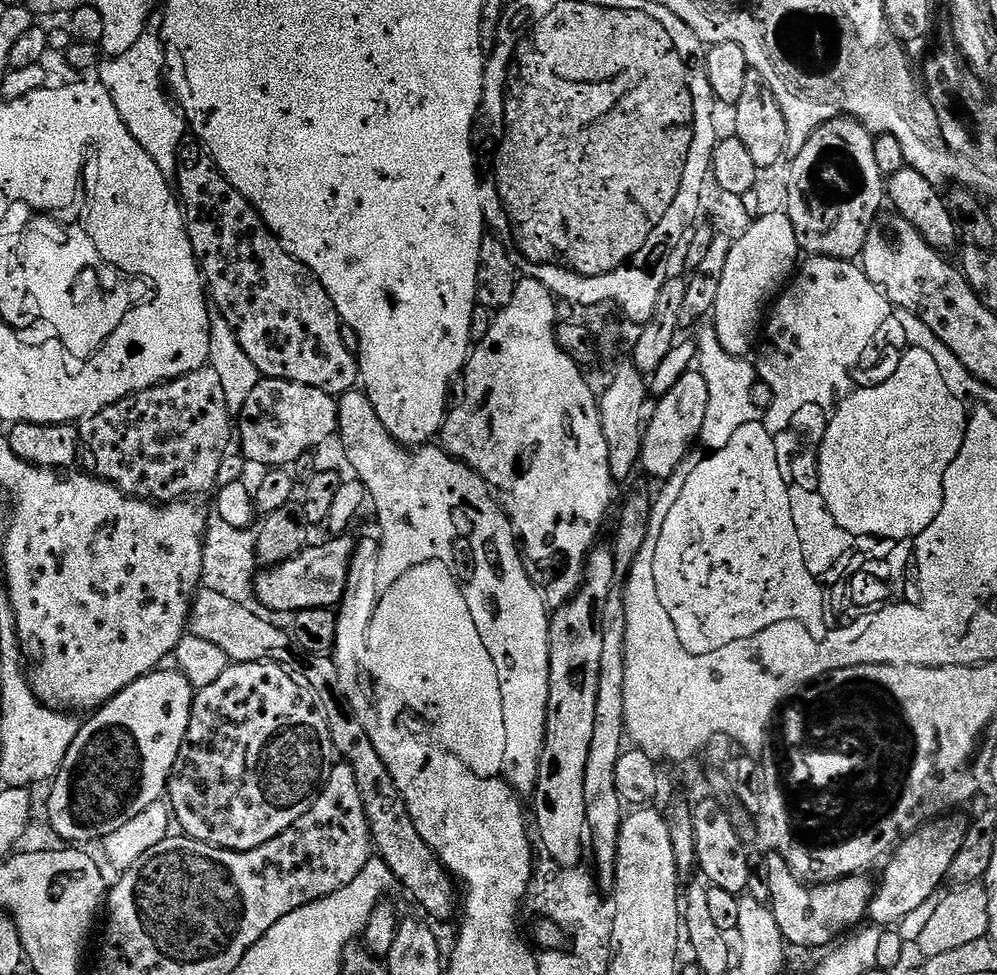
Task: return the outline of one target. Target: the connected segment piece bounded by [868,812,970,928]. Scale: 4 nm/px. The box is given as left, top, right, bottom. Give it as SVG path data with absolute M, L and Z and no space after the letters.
M951 812L926 822L909 834L907 843L897 848L891 863L881 871L882 883L877 883L869 906L868 916L875 925L882 928L899 925L900 920L918 911L937 895L936 890L949 877L953 860L967 836L970 822L962 815Z

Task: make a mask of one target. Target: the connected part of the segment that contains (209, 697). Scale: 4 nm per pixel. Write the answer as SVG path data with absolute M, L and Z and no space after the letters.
M232 662L228 664L216 681L212 681L208 686L195 693L192 701L192 713L189 716L189 728L186 730L185 740L181 744L177 761L174 762L166 791L166 800L170 805L171 815L174 817L175 823L176 820L180 823L179 831L183 835L203 844L213 844L216 848L229 848L231 852L249 852L274 838L278 838L286 829L292 828L294 822L298 822L298 818L302 818L312 809L312 804L322 787L322 773L325 771L324 748L320 743L323 740L325 743L328 736L328 718L318 707L317 697L311 696L300 684L303 683L297 677L288 675L284 669L276 664L267 662L237 664Z

